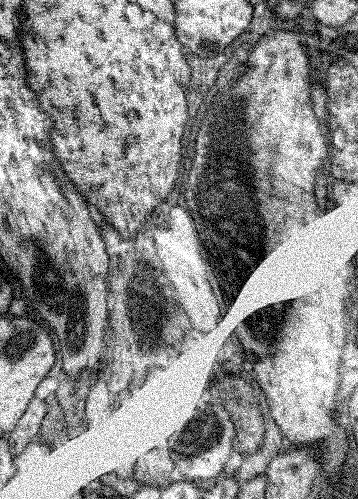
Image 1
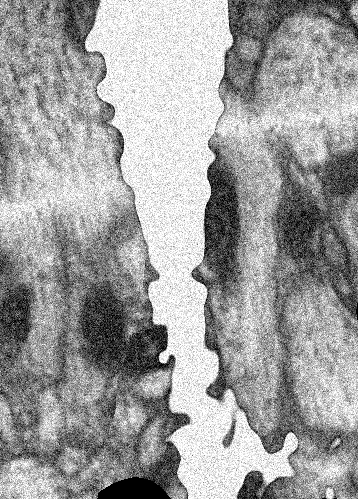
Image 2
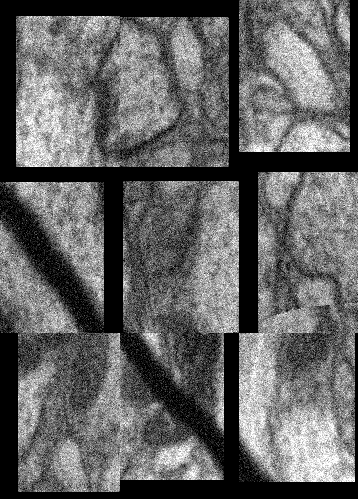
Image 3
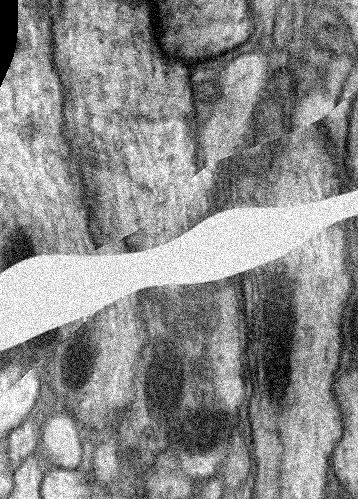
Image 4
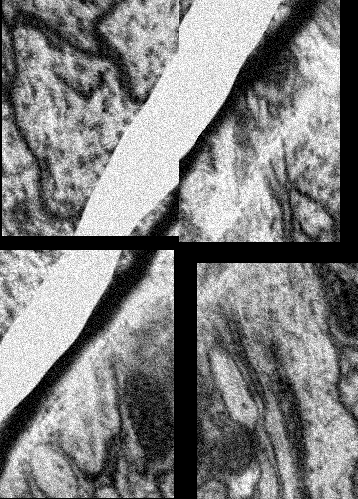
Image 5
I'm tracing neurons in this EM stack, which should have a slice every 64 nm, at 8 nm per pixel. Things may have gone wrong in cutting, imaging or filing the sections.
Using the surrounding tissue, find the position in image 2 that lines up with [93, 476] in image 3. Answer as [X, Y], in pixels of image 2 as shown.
[25, 435]

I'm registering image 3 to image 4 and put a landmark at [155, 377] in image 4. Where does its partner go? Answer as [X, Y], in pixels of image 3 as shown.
[132, 377]

